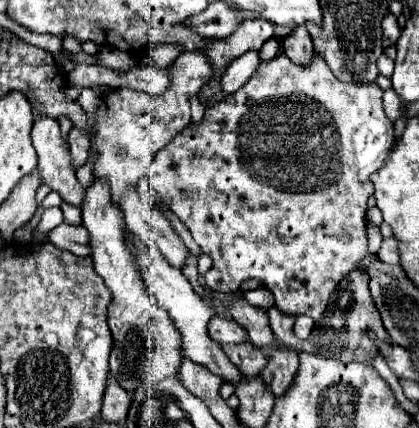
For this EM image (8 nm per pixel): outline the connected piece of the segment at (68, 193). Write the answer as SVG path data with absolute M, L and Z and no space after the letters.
M33 108L35 114L35 124L33 124L33 146L37 150L39 156L39 172L43 178L43 184L51 186L55 192L61 194L61 198L73 206L81 206L83 196L85 196L85 188L77 182L75 178L75 168L71 164L71 152L69 146L63 142L61 138L61 130L59 130L59 122L47 114L43 114L41 110Z

